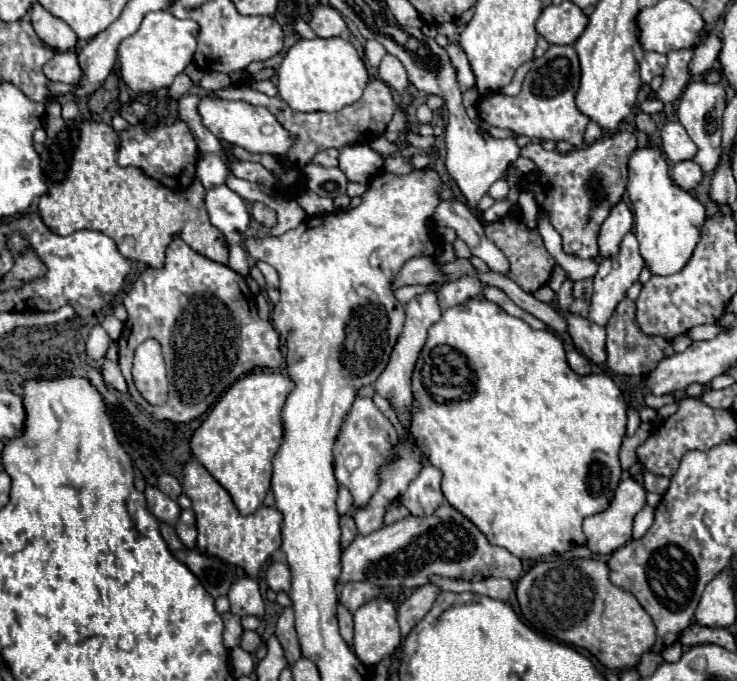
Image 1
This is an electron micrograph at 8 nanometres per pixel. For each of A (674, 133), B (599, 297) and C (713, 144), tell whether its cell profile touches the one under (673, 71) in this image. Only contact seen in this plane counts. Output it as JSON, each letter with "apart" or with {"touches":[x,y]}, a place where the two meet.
{"A":"apart","B":"apart","C":{"touches":[684,88]}}

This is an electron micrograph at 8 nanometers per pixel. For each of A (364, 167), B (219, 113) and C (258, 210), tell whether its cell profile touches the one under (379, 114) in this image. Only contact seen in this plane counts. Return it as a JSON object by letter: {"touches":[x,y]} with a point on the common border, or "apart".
{"A":{"touches":[354,144]},"B":{"touches":[266,109]},"C":"apart"}

